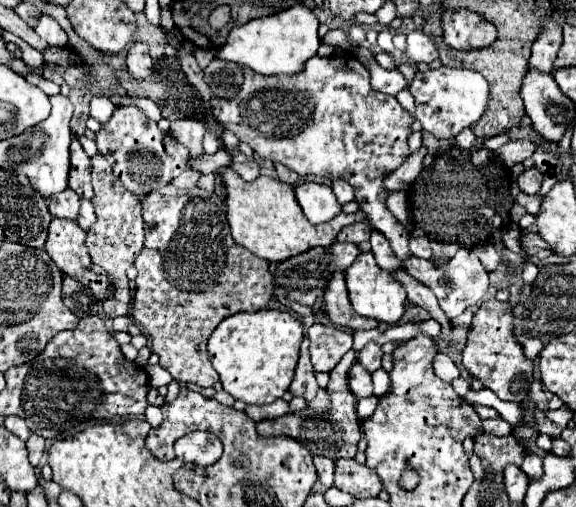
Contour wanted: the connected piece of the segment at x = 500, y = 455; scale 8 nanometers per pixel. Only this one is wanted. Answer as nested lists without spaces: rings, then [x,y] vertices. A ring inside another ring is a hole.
[[[482,434],[474,438],[474,454],[486,460],[494,472],[502,472],[502,468],[508,464],[520,466],[526,450],[514,434],[508,436]]]

